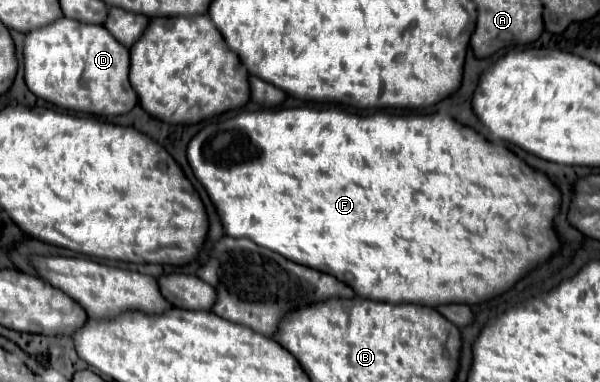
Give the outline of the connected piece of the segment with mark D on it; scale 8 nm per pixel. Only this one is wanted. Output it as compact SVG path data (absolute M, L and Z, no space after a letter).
M61 17L29 31L23 39L23 77L31 93L69 111L121 115L137 103L129 85L129 51L103 25Z

